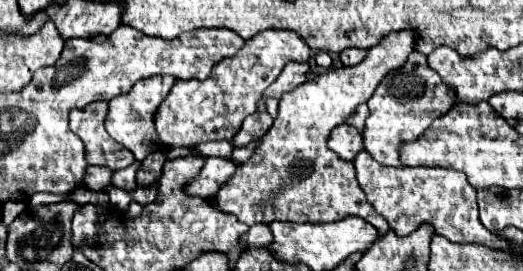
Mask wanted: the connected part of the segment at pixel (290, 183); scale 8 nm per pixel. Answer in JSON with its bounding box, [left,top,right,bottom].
[209,31,415,237]

